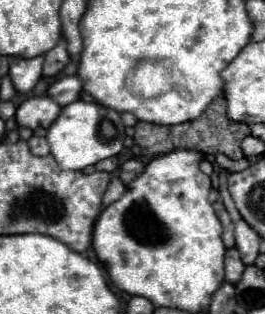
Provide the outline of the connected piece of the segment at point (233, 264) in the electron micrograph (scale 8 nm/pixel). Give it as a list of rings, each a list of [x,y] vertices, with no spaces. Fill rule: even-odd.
[[[235,247],[227,249],[227,253],[225,253],[225,281],[237,283],[243,275],[243,269],[245,269],[245,265],[241,263],[239,251]]]

